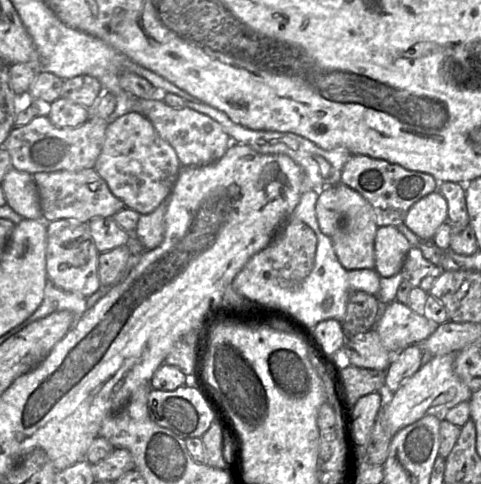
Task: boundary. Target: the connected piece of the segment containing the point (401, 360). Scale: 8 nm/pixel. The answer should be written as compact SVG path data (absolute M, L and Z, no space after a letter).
M412 344L393 355L385 377L385 387L392 393L396 392L408 378L419 370L423 350L418 344Z

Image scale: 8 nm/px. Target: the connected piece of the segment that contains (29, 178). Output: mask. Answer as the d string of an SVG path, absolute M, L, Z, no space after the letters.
M11 167L6 173L1 188L6 204L24 219L42 219L40 199L33 175Z

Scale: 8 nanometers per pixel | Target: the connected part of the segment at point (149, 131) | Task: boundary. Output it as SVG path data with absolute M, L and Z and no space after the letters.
M128 112L109 121L94 169L126 208L143 215L168 199L181 167L175 150L159 136L151 122L139 112Z

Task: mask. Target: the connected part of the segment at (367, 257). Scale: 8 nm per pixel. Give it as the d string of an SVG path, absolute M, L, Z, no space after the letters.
M342 182L334 185L334 188L341 223L332 235L331 241L339 262L347 270L375 269L374 242L378 226L373 207L360 193Z

